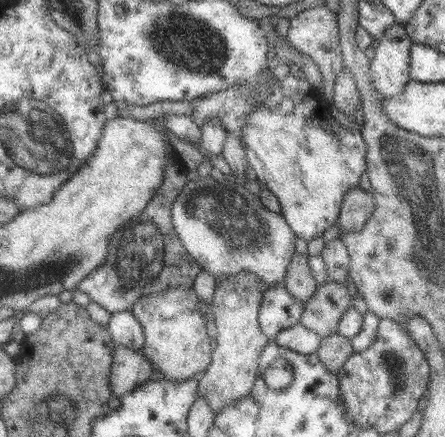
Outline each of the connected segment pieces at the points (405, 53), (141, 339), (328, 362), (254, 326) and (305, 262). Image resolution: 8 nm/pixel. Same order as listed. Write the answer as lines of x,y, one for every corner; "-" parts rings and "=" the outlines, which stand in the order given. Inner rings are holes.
401,23
391,26
384,36
376,42
376,53
372,58
373,85
385,98
396,98
403,94
412,79
411,63
414,42
=
129,309
112,313
106,325
107,332
113,334
116,344
139,350
145,345
147,336
139,319
=
337,332
322,339
321,346
316,354
331,372
337,373
354,352
352,339
=
245,270
229,282
216,285
211,302
214,311
212,318
218,328
215,352
208,370
198,377
198,396
207,400
216,415
226,410
227,406
239,403
252,394
260,375
261,357
265,347
271,342
261,330
260,324
264,295
261,281
263,278
259,274
=
295,252
285,284
287,290
299,302
307,303
315,296
319,284
311,268
310,256
303,256
303,254

